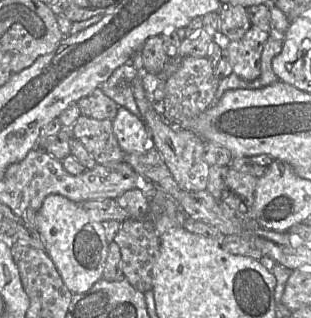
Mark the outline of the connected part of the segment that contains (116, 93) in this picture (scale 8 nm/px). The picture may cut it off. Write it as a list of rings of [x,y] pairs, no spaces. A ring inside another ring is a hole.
[[[128,63],[118,67],[99,87],[118,106],[125,107],[137,117],[141,117],[140,111],[135,103],[129,82],[134,77],[139,77],[139,74],[135,73]]]

